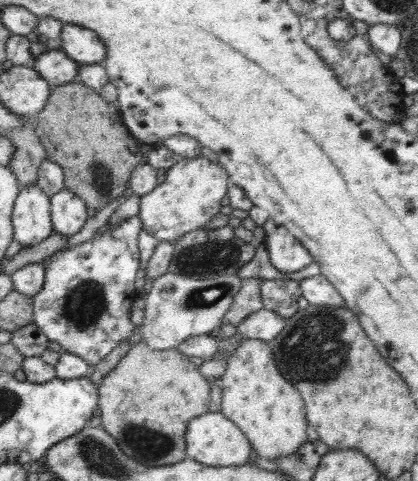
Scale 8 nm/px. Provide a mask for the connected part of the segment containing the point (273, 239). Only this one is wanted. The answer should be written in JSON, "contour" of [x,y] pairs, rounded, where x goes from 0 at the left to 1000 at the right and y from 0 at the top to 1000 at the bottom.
{"contour":[[[646,453],[627,474],[636,484],[629,507],[636,509],[646,547],[660,561],[694,570],[720,563],[749,547],[737,520],[696,491],[684,474],[660,468]]]}

